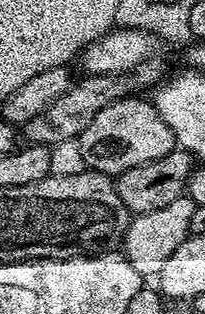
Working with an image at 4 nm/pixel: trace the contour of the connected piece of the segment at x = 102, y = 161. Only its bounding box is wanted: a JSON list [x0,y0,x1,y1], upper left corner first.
[78,97,176,176]

